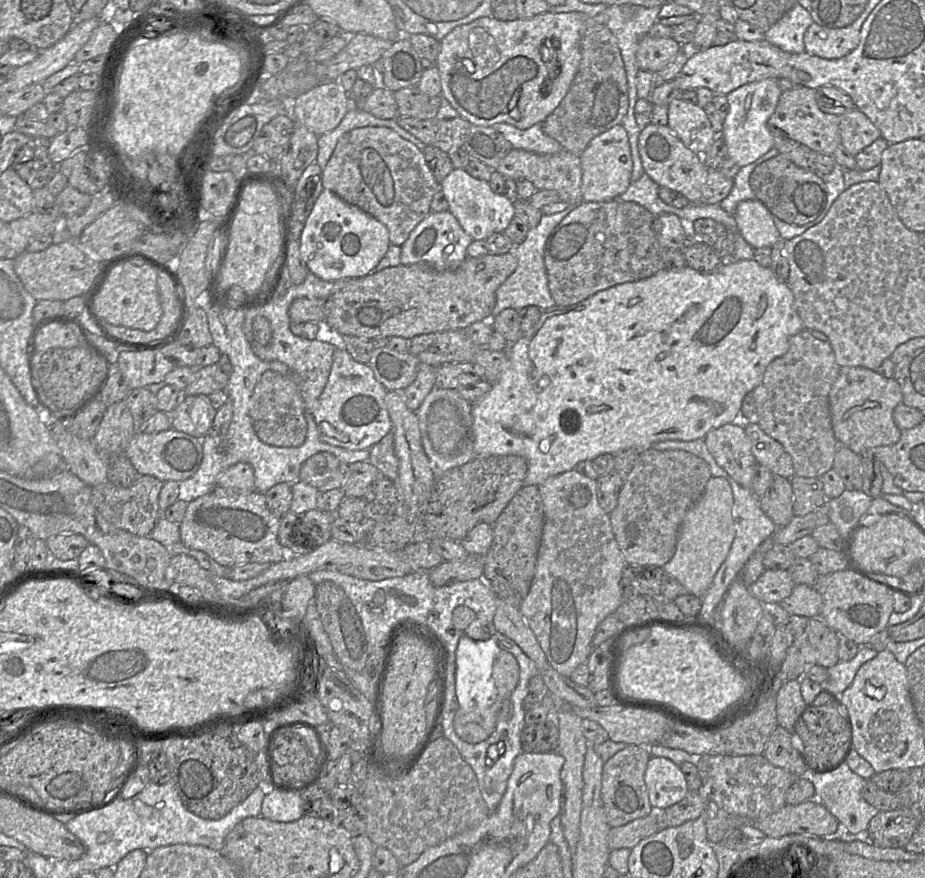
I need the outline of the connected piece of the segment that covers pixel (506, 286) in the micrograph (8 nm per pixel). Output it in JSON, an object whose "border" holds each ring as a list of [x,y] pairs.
{"border":[[[580,203],[569,204],[562,212],[543,215],[538,225],[529,229],[525,240],[515,245],[513,252],[518,260],[518,266],[496,290],[496,303],[490,318],[495,318],[507,308],[513,308],[519,311],[525,307],[534,305],[541,310],[547,310],[555,306],[555,301],[548,288],[548,277],[544,264],[545,245],[555,227],[567,214],[579,205]]]}

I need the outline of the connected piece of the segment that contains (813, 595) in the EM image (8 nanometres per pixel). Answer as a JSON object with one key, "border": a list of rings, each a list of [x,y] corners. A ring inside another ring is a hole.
{"border":[[[798,584],[788,597],[779,602],[779,605],[789,615],[800,615],[810,619],[820,616],[823,599],[814,586]]]}

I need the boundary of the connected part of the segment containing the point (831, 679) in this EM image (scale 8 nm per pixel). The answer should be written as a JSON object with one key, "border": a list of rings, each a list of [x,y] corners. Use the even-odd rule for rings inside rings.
{"border":[[[859,645],[860,649],[850,661],[839,661],[828,667],[828,678],[820,683],[823,690],[834,695],[834,700],[840,700],[841,694],[851,685],[858,669],[867,661],[877,656],[878,651],[868,645]]]}

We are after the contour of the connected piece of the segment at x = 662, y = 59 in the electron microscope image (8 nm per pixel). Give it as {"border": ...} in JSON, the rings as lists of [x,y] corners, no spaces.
{"border":[[[645,35],[639,41],[636,64],[640,70],[652,73],[660,70],[683,47],[672,37],[659,38]]]}

